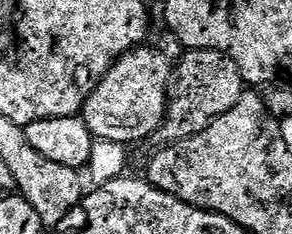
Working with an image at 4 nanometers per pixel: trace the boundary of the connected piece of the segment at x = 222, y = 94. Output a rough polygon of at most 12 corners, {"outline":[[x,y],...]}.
{"outline":[[189,49],[167,84],[163,143],[188,141],[243,98],[237,63]]}

